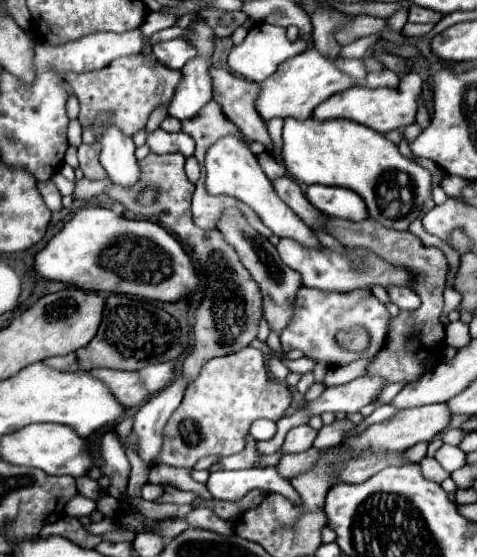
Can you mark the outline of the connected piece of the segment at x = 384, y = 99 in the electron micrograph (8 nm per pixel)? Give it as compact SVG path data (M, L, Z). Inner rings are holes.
M419 74L403 76L397 88L353 86L349 90L333 94L323 104L319 104L313 112L313 118L319 118L319 120L349 118L349 120L365 124L365 126L381 132L381 134L387 134L391 130L399 130L399 128L405 128L405 126L415 122L417 106L419 106L419 94L421 94L421 76Z

